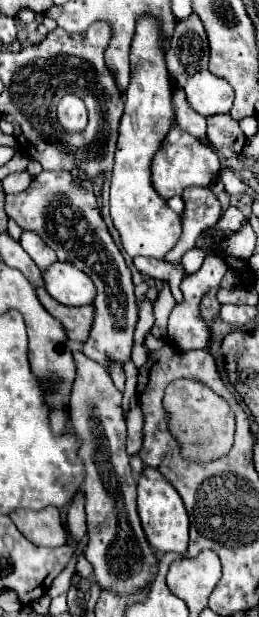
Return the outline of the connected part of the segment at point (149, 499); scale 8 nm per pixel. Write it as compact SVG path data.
M146 466L138 480L138 514L148 542L158 552L186 552L189 542L189 518L176 488L152 466Z

